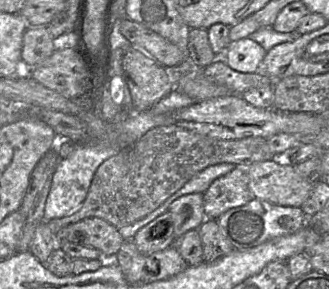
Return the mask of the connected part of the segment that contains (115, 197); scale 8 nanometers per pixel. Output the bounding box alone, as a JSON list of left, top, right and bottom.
[48,125,275,234]

